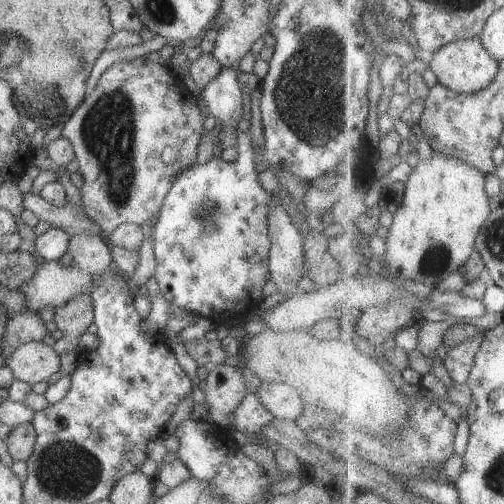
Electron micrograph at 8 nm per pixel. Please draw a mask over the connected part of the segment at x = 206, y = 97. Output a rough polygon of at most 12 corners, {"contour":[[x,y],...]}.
{"contour":[[223,67],[203,88],[209,116],[236,130],[243,102],[236,73]]}

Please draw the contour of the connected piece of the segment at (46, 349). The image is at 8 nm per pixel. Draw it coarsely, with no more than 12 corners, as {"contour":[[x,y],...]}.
{"contour":[[49,340],[21,344],[7,358],[13,379],[29,385],[60,368]]}

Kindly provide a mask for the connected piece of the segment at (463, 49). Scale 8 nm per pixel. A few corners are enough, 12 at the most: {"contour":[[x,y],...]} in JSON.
{"contour":[[481,35],[431,57],[438,84],[483,91],[502,70]]}

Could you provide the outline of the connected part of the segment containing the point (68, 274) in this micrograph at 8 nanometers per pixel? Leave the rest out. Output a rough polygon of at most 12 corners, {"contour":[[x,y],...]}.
{"contour":[[57,261],[37,264],[19,290],[39,313],[92,290],[93,278]]}

